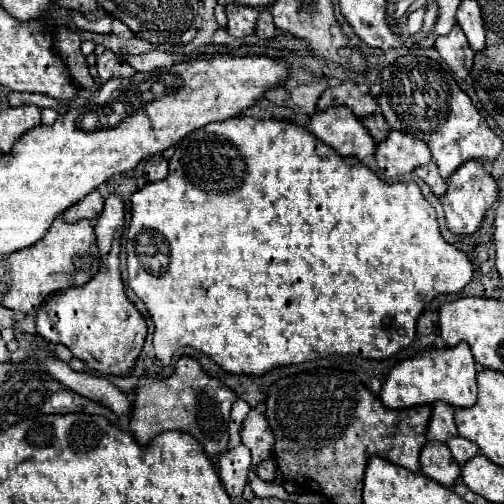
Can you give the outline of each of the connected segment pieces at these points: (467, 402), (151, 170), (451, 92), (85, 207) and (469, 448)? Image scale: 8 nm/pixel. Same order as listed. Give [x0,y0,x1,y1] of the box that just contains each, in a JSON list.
[[380,341,476,409],[144,155,168,181],[378,55,502,179],[60,191,104,223],[446,435,478,465]]

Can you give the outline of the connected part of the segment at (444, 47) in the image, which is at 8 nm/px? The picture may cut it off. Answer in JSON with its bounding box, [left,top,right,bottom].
[434,25,474,79]

